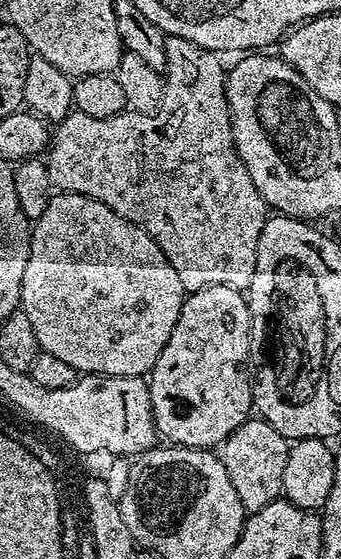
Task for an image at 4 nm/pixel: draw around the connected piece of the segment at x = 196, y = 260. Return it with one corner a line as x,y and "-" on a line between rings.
168,37
161,59
165,67
165,73
162,75
163,93
159,95
159,105
153,112
124,112
108,118
85,116
78,112
69,113
54,127
45,151
47,184
52,191
89,196
105,204
105,208
117,212
117,216
129,220
134,226
139,226
157,244
157,248
161,248
165,260
173,264
173,272
177,272
177,280
181,280
183,289
187,292
204,290
210,286
228,286
240,292
246,291
249,280
253,280
257,240
261,236
261,228
267,223
269,217
269,207
257,192
235,147
231,131
231,113
227,108
227,98
223,95
225,70
224,67
219,67
219,58
220,55
214,50
202,50
197,44
184,38

